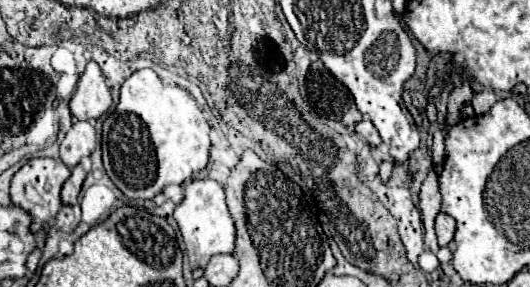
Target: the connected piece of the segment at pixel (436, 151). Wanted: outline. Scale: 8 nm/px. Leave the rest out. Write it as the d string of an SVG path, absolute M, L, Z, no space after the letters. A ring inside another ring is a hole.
M440 128L434 132L434 144L432 144L432 162L436 170L440 170L442 160L444 160L444 138L442 138L442 128Z

